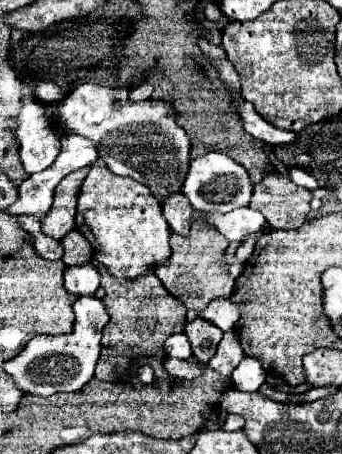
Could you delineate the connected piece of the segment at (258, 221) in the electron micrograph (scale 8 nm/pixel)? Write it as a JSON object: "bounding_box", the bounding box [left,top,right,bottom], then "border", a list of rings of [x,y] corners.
{"bounding_box":[196,207,268,241],"border":[[[250,207],[236,209],[232,213],[200,213],[196,217],[216,227],[230,241],[242,241],[252,233],[262,233],[268,229],[264,215]]]}

